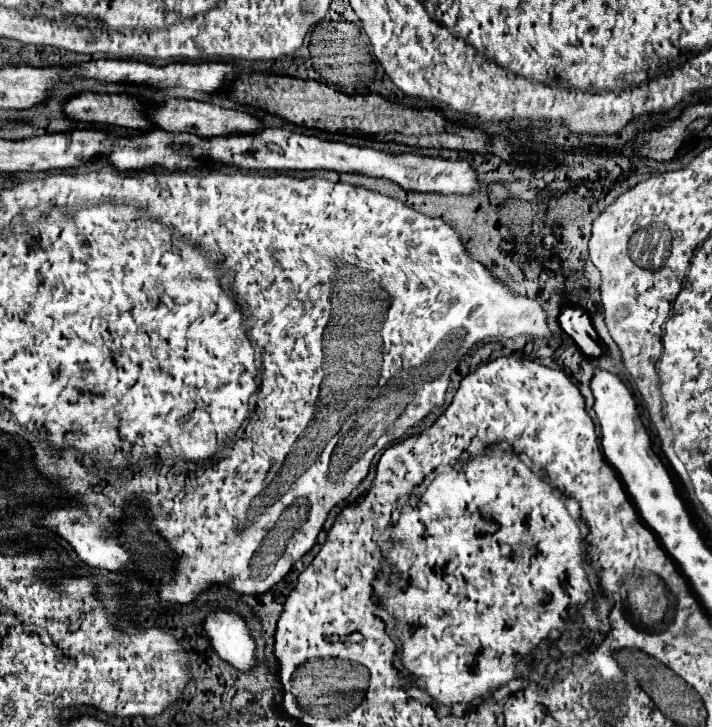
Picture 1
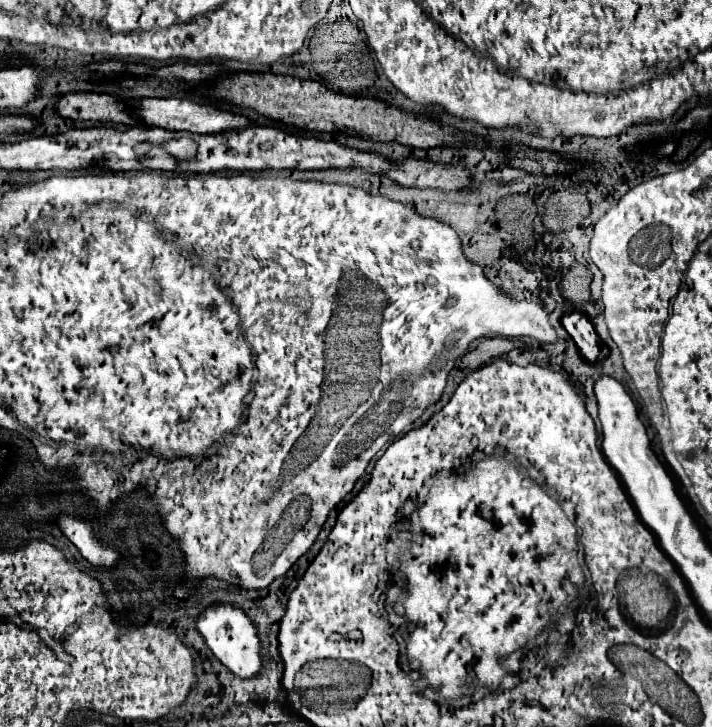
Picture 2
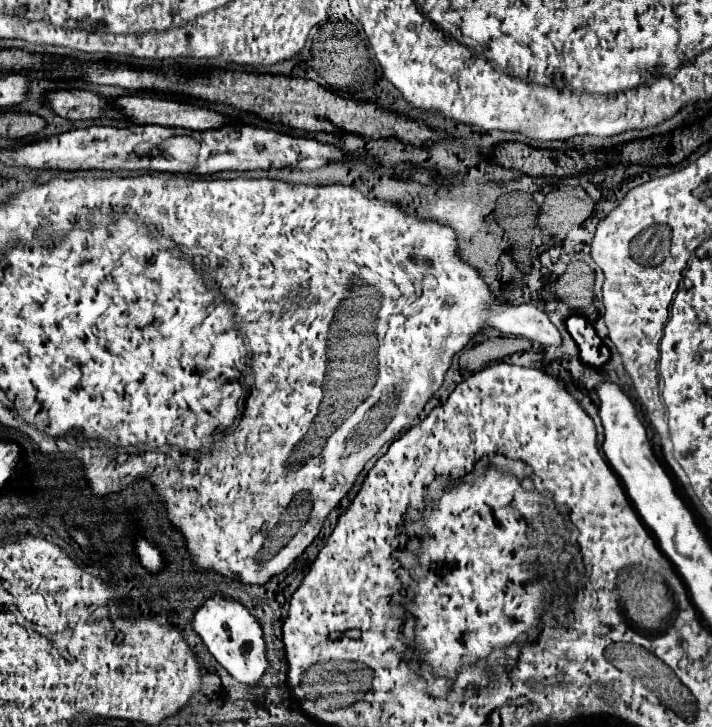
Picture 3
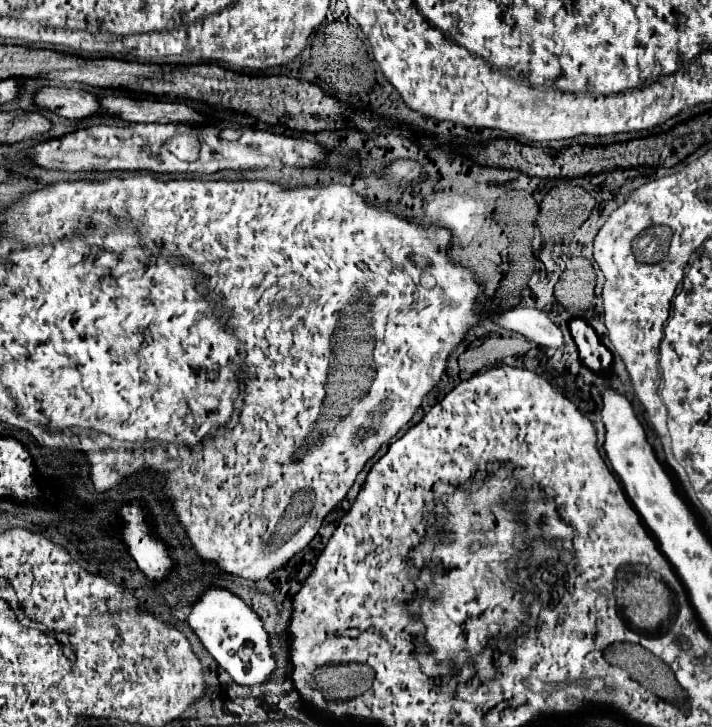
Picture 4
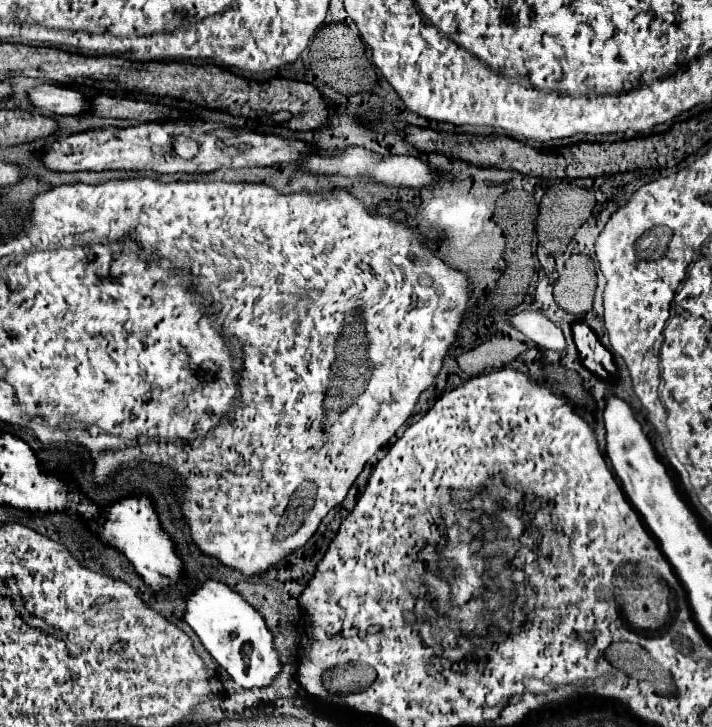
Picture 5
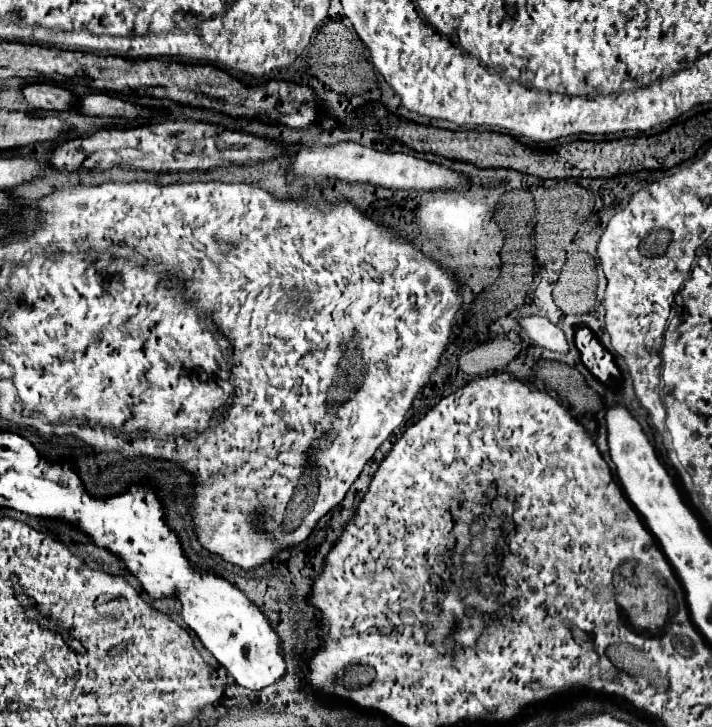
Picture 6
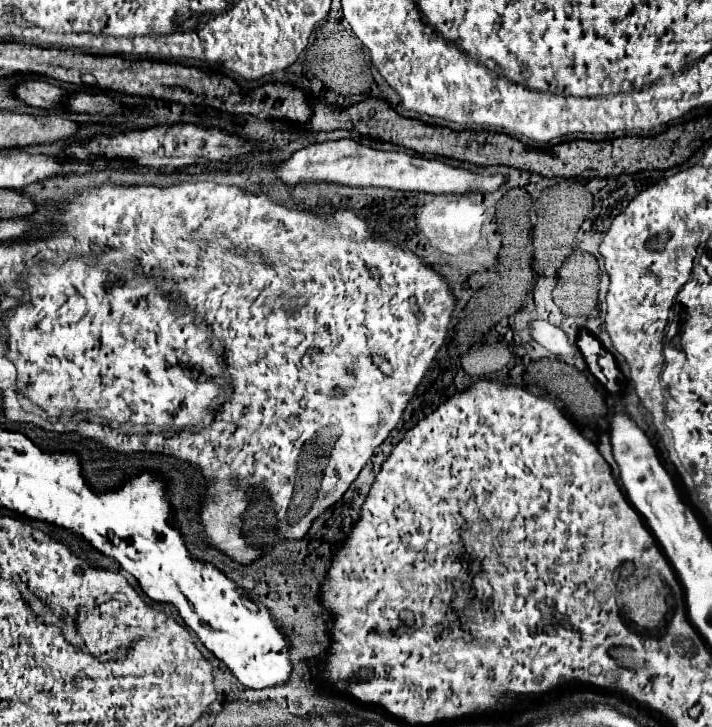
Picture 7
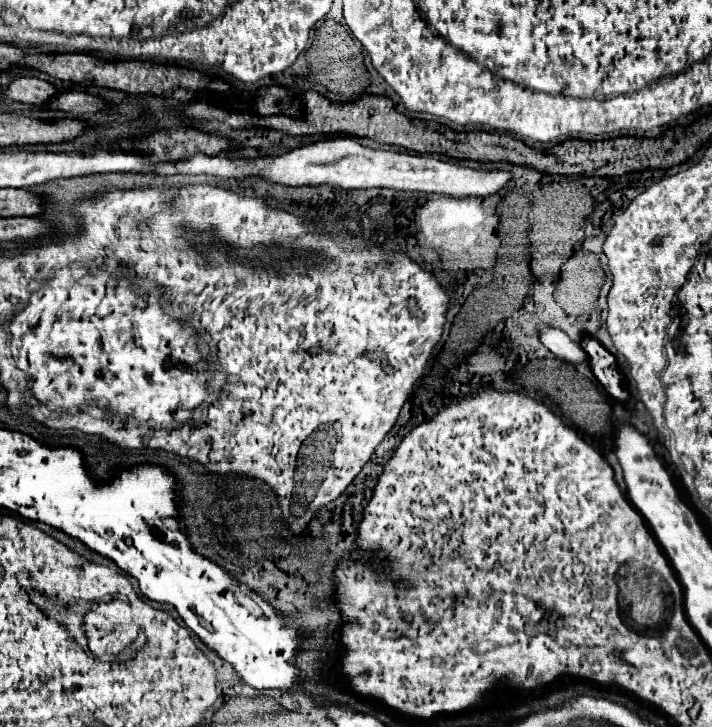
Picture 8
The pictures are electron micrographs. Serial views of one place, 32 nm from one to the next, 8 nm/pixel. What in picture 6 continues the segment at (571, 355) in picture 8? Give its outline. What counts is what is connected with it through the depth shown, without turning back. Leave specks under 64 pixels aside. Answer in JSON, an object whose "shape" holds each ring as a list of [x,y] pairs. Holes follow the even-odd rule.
{"shape":[[[530,314],[518,318],[518,324],[528,334],[528,338],[538,346],[552,352],[562,352],[562,354],[568,352],[568,342],[564,338],[564,332],[558,326],[554,326],[548,318]]]}

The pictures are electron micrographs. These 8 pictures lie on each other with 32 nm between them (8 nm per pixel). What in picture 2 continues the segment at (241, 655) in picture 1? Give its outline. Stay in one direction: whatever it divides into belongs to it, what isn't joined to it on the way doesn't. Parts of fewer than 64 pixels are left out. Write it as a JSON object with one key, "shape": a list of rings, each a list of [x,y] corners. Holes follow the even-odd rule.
{"shape":[[[214,604],[202,616],[198,618],[198,632],[204,636],[206,644],[214,652],[214,656],[228,666],[236,676],[240,678],[252,678],[262,670],[262,658],[260,658],[260,640],[256,636],[254,624],[240,612],[240,608],[234,606],[220,606]]]}

